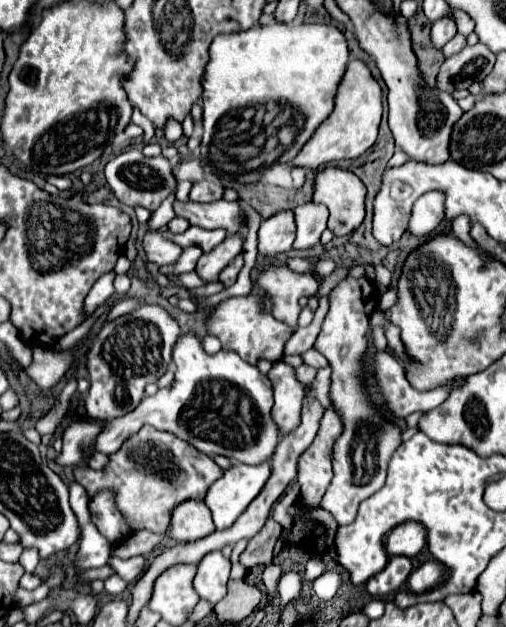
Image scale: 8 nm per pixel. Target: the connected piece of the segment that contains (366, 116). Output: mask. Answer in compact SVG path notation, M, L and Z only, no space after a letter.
M354 58L350 60L346 74L338 86L334 112L328 116L328 120L324 120L318 126L310 142L300 150L300 154L292 160L292 164L304 168L318 168L328 162L362 156L376 142L380 118L382 118L382 88L378 80L372 76L366 62Z

